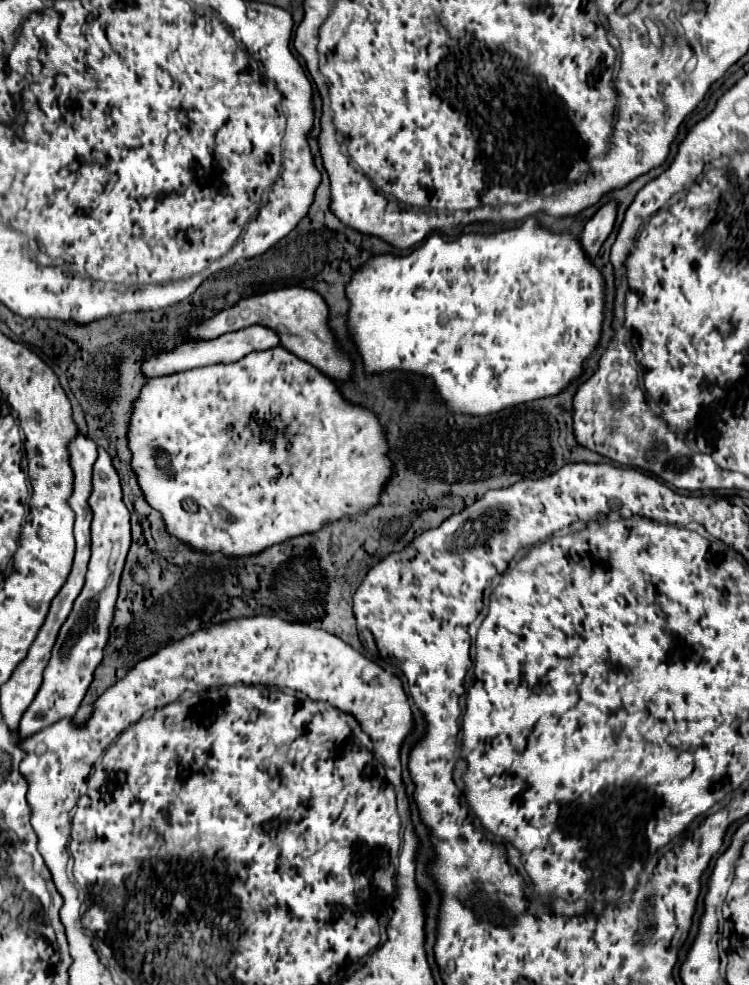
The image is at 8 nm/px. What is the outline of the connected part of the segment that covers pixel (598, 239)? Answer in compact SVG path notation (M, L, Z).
M610 201L606 205L602 205L598 209L598 213L584 225L582 233L580 233L580 245L584 249L584 253L588 255L588 259L594 259L602 247L602 243L606 241L606 237L610 235L612 227L614 227L614 219L616 219L616 203Z

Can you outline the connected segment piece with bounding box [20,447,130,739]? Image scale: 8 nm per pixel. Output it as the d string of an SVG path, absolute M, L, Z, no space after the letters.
M98 447L98 459L92 471L92 493L88 505L94 517L92 517L92 533L90 533L92 557L86 573L86 585L82 593L76 597L68 619L60 627L58 639L52 647L50 661L44 669L44 681L32 705L26 709L20 721L22 739L46 729L48 725L64 717L74 717L74 713L80 707L80 701L84 699L84 693L92 683L94 669L102 661L104 647L110 637L110 623L114 617L120 575L122 575L126 553L130 549L130 513L122 501L122 487L120 487L118 473L112 467L112 461L102 447Z

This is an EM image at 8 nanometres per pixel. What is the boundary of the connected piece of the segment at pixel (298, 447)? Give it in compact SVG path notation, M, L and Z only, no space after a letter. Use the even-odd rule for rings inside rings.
M282 345L248 353L246 357L242 357L234 363L214 363L214 365L206 365L206 367L198 367L198 369L182 371L182 373L174 373L174 375L150 377L148 383L140 389L138 399L132 403L132 415L130 415L130 423L128 423L128 449L132 453L130 467L136 475L136 481L142 489L142 493L144 493L144 499L152 509L156 509L162 515L166 531L170 535L174 535L176 539L180 539L184 545L188 545L192 551L202 551L208 555L222 553L224 557L258 555L272 545L286 543L286 541L306 535L306 533L316 533L322 527L326 527L338 519L352 519L358 513L370 511L372 507L376 507L380 503L380 495L386 489L386 485L392 477L392 471L394 471L394 463L388 457L388 433L384 431L380 417L376 413L372 413L370 409L364 409L362 405L348 401L330 377L326 377L322 371L318 371L314 365L302 361L294 353L286 351ZM270 415L278 415L282 419L282 423L288 425L288 431L292 433L290 443L286 443L284 439L270 443L270 439L252 435L254 425L250 425L248 419L254 417L262 423L268 423ZM184 499L194 499L198 503L198 511L194 511L194 513L186 511L182 507Z

